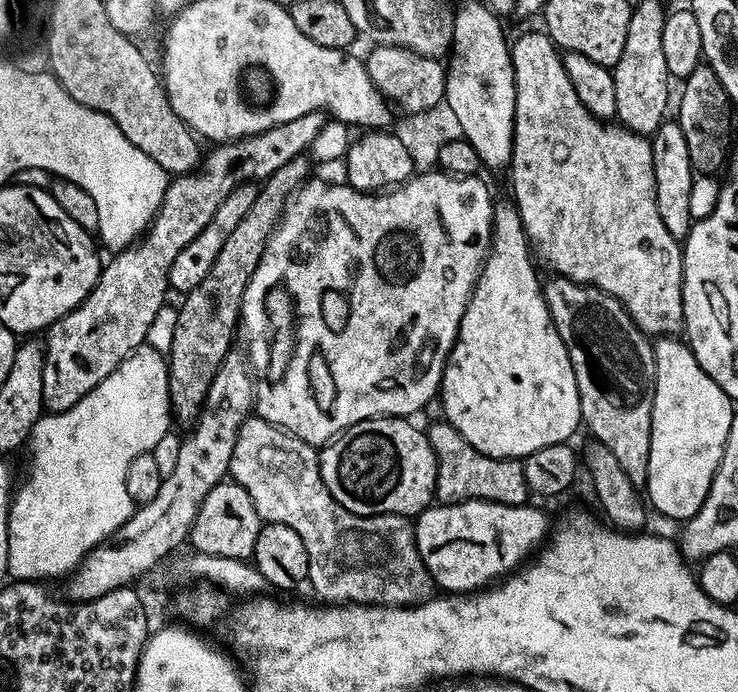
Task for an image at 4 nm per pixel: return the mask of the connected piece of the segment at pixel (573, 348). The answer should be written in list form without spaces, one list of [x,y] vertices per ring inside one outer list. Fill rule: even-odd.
[[[565,276],[549,277],[542,284],[544,301],[574,370],[583,427],[588,427],[591,435],[618,458],[630,482],[647,485],[652,463],[652,407],[656,385],[653,341],[632,321],[618,298]]]

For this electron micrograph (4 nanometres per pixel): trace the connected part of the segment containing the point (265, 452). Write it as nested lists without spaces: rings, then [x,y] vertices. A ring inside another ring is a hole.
[[[253,414],[246,418],[246,422],[242,422],[242,430],[238,430],[238,440],[234,442],[234,454],[230,458],[228,471],[231,479],[235,483],[241,484],[246,490],[246,494],[250,494],[250,498],[254,502],[254,510],[258,510],[261,521],[269,524],[290,526],[290,530],[298,530],[298,535],[302,537],[302,543],[306,545],[306,558],[310,562],[308,584],[310,588],[313,588],[321,596],[321,601],[329,604],[383,604],[390,608],[402,608],[413,604],[421,604],[423,600],[429,599],[433,595],[432,575],[429,574],[422,562],[422,554],[418,554],[416,529],[413,521],[407,516],[395,516],[393,512],[382,514],[381,516],[359,516],[342,507],[330,494],[330,490],[326,490],[326,482],[322,482],[320,477],[320,457],[313,445],[307,444],[306,441],[300,440],[297,436],[292,436],[284,431],[283,428],[274,427],[270,422],[266,422],[260,416]]]

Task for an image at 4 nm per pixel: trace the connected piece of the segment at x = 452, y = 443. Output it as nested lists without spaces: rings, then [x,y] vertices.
[[[447,422],[427,425],[428,441],[436,455],[436,495],[441,504],[461,500],[489,500],[495,504],[528,504],[530,493],[526,486],[524,465],[519,459],[499,460],[482,454]]]

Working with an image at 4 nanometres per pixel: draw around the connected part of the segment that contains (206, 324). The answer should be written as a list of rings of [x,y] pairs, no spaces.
[[[302,155],[298,158],[290,158],[290,162],[286,162],[286,166],[278,166],[278,170],[274,170],[274,174],[270,174],[264,179],[256,189],[254,206],[250,206],[250,210],[246,210],[242,222],[238,222],[238,226],[231,232],[230,238],[226,238],[222,251],[218,254],[218,259],[214,262],[214,266],[210,266],[210,274],[206,274],[206,278],[202,278],[202,282],[198,282],[198,286],[194,286],[194,290],[190,290],[181,299],[184,301],[178,304],[176,308],[178,326],[174,326],[174,346],[170,346],[170,350],[166,353],[168,397],[172,403],[172,415],[177,425],[191,426],[195,424],[196,417],[204,411],[204,399],[210,390],[210,382],[214,382],[214,374],[218,374],[218,366],[222,366],[226,354],[233,351],[232,335],[235,337],[238,332],[240,307],[248,280],[254,274],[254,270],[258,270],[258,262],[266,250],[266,242],[276,229],[276,223],[280,221],[280,215],[283,214],[285,206],[291,200],[292,195],[309,179],[308,171],[311,168],[314,168],[313,161],[307,155]]]

